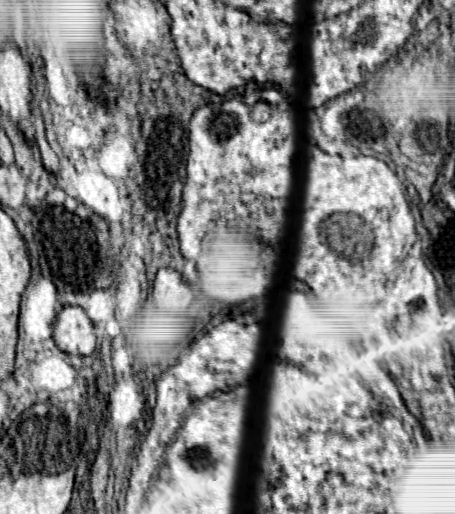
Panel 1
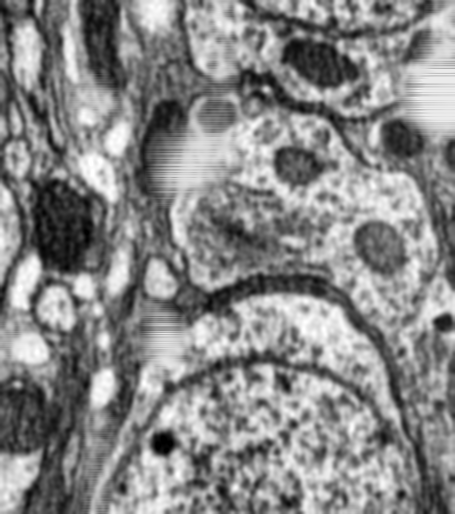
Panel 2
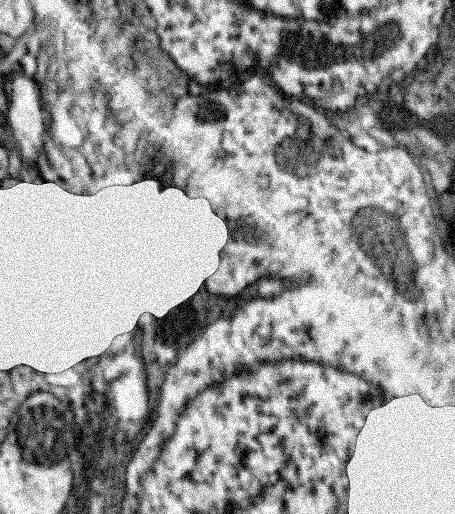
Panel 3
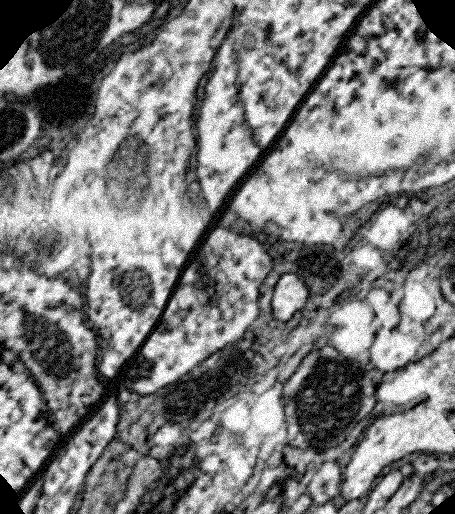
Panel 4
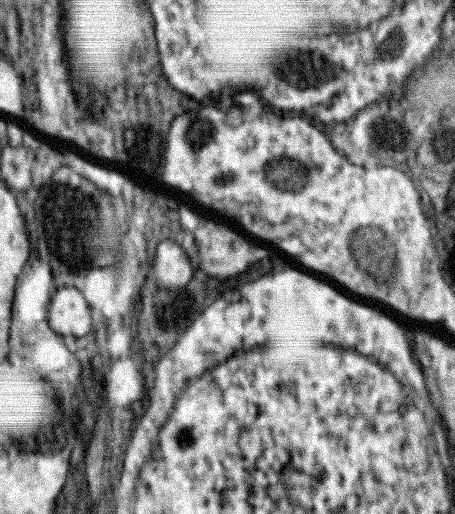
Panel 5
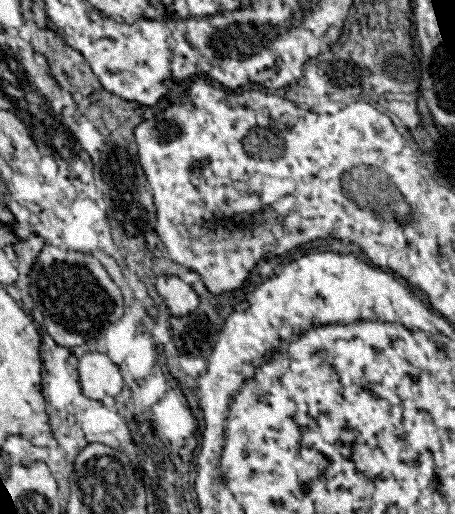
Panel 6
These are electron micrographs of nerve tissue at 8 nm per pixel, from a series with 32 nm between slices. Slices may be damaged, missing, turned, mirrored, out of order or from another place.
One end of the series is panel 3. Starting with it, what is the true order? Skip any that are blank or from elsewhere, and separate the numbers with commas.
3, 6, 4, 5, 1, 2

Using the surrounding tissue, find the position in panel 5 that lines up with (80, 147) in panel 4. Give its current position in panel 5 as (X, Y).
(426, 237)

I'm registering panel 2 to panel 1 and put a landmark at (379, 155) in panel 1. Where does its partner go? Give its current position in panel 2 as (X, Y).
(412, 169)

